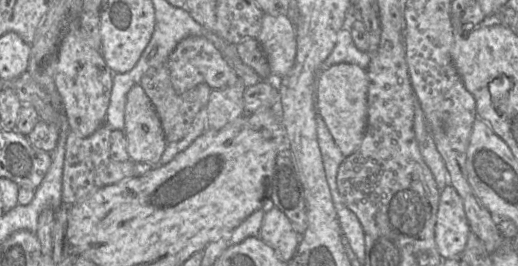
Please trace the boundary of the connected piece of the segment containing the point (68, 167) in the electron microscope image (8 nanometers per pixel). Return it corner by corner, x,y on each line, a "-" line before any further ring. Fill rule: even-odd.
106,123
87,138
80,138
71,130
68,132
62,175
63,205
73,205
102,187
135,176
133,161
115,162
110,158
111,132
112,129

